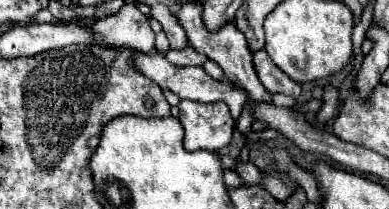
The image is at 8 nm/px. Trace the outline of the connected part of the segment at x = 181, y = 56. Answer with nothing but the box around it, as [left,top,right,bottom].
[162,45,206,67]

